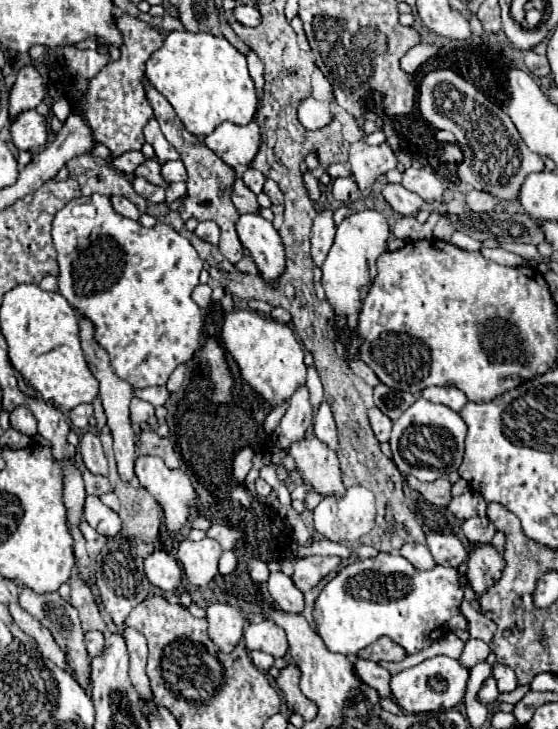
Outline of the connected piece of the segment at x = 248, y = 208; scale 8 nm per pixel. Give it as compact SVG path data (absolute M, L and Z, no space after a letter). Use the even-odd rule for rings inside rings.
M237 175L231 189L229 189L229 195L237 207L239 213L257 213L259 211L259 203L255 199L255 193L243 183L243 179Z

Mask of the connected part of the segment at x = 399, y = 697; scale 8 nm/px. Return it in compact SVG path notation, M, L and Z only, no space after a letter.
M439 655L425 659L423 663L401 671L391 677L391 693L397 701L397 705L409 713L429 713L429 711L441 711L441 709L451 709L455 707L463 695L465 695L465 685L469 679L469 671L459 665L457 659Z

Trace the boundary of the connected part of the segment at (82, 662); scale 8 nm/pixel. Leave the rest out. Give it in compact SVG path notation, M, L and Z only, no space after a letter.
M21 589L21 595L19 595L19 605L31 613L33 617L37 617L49 631L51 635L55 637L55 643L61 647L61 651L67 655L67 671L75 677L75 681L85 689L89 691L91 689L91 667L89 667L89 655L87 655L87 649L85 649L85 643L83 643L83 629L81 629L81 623L79 623L79 617L77 617L77 609L63 601L59 597L59 593L45 593L45 595L39 595L39 593L33 593L31 589Z

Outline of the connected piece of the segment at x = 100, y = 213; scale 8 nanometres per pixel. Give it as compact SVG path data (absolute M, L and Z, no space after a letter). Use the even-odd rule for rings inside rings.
M89 195L89 197L79 197L79 199L71 199L57 215L55 215L55 221L53 221L53 243L55 243L55 249L57 249L57 261L59 261L59 277L57 277L57 287L67 301L69 305L75 309L77 317L79 319L87 319L91 321L93 329L95 329L95 343L99 347L103 347L107 353L109 353L109 359L111 359L111 367L113 371L125 379L127 383L131 383L133 389L141 389L141 387L151 387L151 385L165 385L167 383L167 377L173 373L173 369L179 365L179 363L187 363L193 353L197 351L199 347L199 337L201 337L201 327L203 327L203 319L201 319L201 309L199 305L191 299L191 293L193 289L199 285L199 273L203 269L203 261L199 259L197 251L193 249L193 245L181 237L175 229L171 229L169 225L163 225L163 223L157 223L155 227L151 229L145 229L139 221L131 221L131 219L125 219L125 217L119 217L119 213L115 213L111 201L103 195Z

